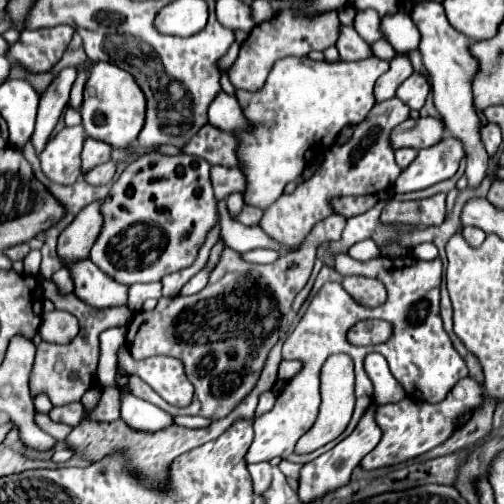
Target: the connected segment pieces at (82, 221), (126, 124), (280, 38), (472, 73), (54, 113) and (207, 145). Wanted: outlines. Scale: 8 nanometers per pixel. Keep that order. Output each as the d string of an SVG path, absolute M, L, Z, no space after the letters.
M100 199L86 205L60 233L58 255L62 257L62 263L86 259L90 255L90 249L100 235L100 227L104 225L104 217L100 215L100 203L104 201Z
M98 61L90 69L90 77L84 87L84 103L82 103L82 123L86 133L92 139L102 139L110 147L124 149L130 147L140 131L144 129L146 99L140 91L140 85L132 79L132 75L112 63Z
M280 11L270 21L264 21L250 31L248 39L240 47L238 59L234 61L234 65L228 71L228 77L236 89L260 91L260 87L264 87L268 73L272 71L272 63L276 63L276 59L286 59L288 55L306 57L310 51L324 51L326 47L336 45L338 37L340 37L340 21L338 21L336 11L328 11L314 19L300 19L300 17L296 17L296 13Z
M436 1L418 3L412 9L412 19L422 35L420 53L422 53L424 67L430 73L436 111L442 115L446 123L446 133L464 145L468 185L476 187L486 177L486 171L488 171L488 153L484 151L484 143L480 137L484 123L478 117L478 111L474 107L474 95L472 95L472 77L476 77L476 71L480 69L480 61L470 53L470 39L454 31L454 27L448 23L442 3L436 3Z
M66 67L62 69L52 85L46 89L46 93L40 97L40 109L38 109L38 119L36 119L36 131L32 135L32 147L40 155L44 145L50 139L52 129L56 127L60 115L64 113L70 97L70 87L76 79L76 69Z
M204 125L196 137L184 147L184 153L200 155L210 165L242 169L238 161L238 137L232 131L222 131L214 125Z

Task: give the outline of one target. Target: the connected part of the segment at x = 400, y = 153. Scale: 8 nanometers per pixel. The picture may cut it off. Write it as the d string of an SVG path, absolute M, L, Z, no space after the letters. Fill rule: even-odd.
M412 147L396 149L396 163L398 163L400 167L408 167L408 165L416 159L416 155L418 155L418 151L416 151L416 149L412 149Z

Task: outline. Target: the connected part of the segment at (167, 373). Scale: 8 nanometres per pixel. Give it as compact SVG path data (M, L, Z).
M128 347L118 349L118 369L128 371L128 375L138 375L142 381L146 381L164 401L186 407L192 403L192 383L188 383L188 377L184 375L184 365L180 359L172 359L168 355L154 355L148 359L132 359L132 353Z

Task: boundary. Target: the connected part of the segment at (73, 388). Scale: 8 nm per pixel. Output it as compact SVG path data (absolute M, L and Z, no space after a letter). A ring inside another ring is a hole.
M50 279L42 283L46 299L50 299L56 309L72 313L80 321L80 331L78 335L64 345L58 343L48 343L42 341L36 349L36 361L30 373L30 395L38 397L40 393L48 395L52 405L68 405L74 401L80 401L82 395L96 385L96 375L98 375L98 359L100 359L100 333L110 327L120 327L128 325L128 309L126 307L116 307L116 309L94 309L88 307L84 301L76 299L74 293L70 295L58 295L56 287Z

